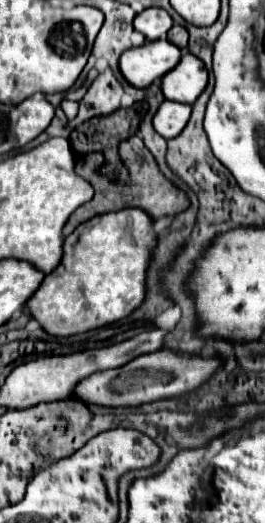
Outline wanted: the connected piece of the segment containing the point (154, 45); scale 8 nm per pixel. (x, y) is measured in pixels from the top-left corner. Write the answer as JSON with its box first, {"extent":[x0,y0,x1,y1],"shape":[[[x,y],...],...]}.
{"extent":[119,39,181,87],"shape":[[[167,39],[147,41],[141,47],[133,47],[125,51],[119,59],[119,67],[123,77],[133,87],[149,87],[155,79],[169,73],[177,67],[181,59],[181,49]]]}

